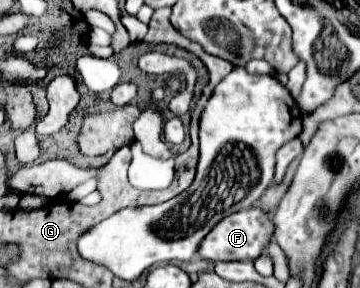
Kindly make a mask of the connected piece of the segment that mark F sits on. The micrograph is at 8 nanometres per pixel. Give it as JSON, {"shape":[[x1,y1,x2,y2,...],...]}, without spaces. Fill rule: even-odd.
{"shape":[[250,207,238,213,232,213,224,217,220,223,214,225,214,229,202,239,198,247,198,255,206,261,244,261,244,259,256,259,264,253,266,243,270,241,274,233,274,225,270,217,260,207]]}

